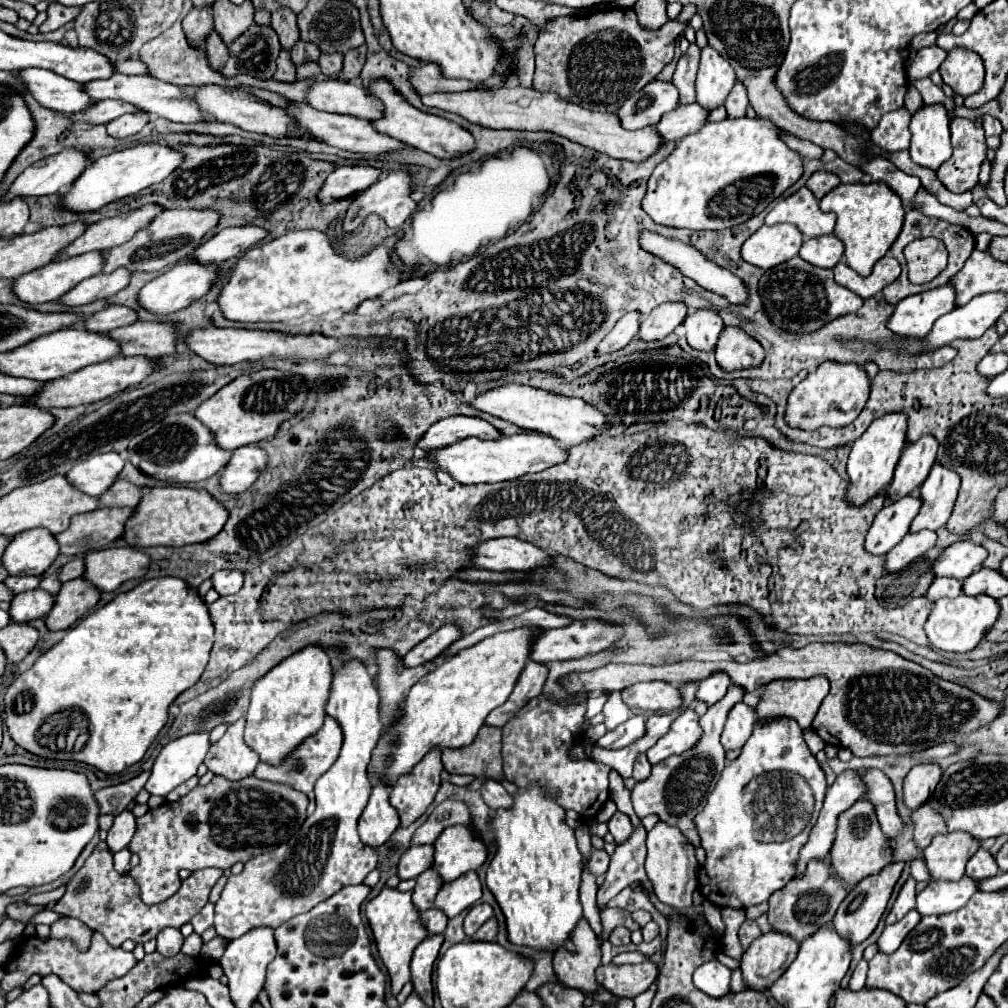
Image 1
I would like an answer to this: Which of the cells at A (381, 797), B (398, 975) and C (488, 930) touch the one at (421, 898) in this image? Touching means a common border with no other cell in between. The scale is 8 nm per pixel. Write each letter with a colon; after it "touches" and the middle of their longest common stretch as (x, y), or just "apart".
A: apart
B: touches (413, 903)
C: apart

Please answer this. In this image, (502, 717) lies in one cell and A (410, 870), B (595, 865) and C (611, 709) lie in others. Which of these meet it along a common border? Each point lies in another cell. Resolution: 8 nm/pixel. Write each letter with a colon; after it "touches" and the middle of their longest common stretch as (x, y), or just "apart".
A: apart
B: apart
C: apart

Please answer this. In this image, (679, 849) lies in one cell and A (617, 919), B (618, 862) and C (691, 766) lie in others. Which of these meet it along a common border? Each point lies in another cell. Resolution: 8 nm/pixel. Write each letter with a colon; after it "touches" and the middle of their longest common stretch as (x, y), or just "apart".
A: apart
B: touches (645, 860)
C: touches (675, 827)

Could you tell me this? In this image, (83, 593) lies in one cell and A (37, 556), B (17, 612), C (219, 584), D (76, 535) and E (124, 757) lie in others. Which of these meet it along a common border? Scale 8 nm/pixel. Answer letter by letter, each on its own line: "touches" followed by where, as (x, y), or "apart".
A: apart
B: touches (51, 607)
C: apart
D: apart
E: touches (80, 619)

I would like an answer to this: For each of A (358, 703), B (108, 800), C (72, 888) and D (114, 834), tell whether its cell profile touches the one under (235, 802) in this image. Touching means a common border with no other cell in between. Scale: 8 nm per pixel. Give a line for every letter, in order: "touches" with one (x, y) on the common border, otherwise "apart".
A: touches (278, 845)
B: apart
C: touches (140, 893)
D: touches (133, 834)

